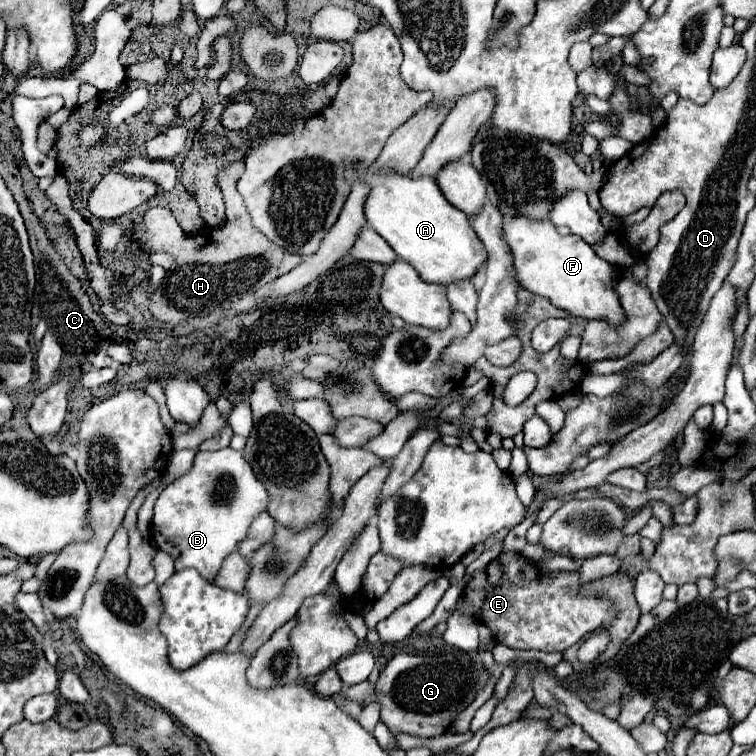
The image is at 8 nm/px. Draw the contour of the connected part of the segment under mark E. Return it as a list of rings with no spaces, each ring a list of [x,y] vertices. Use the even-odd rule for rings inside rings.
[[[503,550],[495,560],[491,560],[483,570],[475,570],[471,580],[465,586],[465,592],[461,596],[463,604],[463,616],[475,618],[481,624],[485,624],[493,636],[499,638],[501,644],[509,648],[525,648],[525,650],[543,650],[543,652],[563,652],[569,646],[583,640],[587,634],[597,632],[599,628],[605,628],[615,618],[615,602],[611,598],[603,596],[585,596],[581,594],[581,588],[585,582],[579,578],[577,572],[551,572],[543,568],[543,562],[551,558],[553,554],[545,554],[541,560],[533,562],[525,558],[519,552],[507,552]]]

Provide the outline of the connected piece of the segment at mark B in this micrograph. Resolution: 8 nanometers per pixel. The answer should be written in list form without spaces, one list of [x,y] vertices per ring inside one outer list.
[[[231,448],[197,452],[193,468],[171,482],[155,502],[153,542],[175,560],[175,570],[195,568],[205,580],[213,580],[227,554],[237,550],[249,522],[267,508],[269,494],[257,482],[243,452]]]

